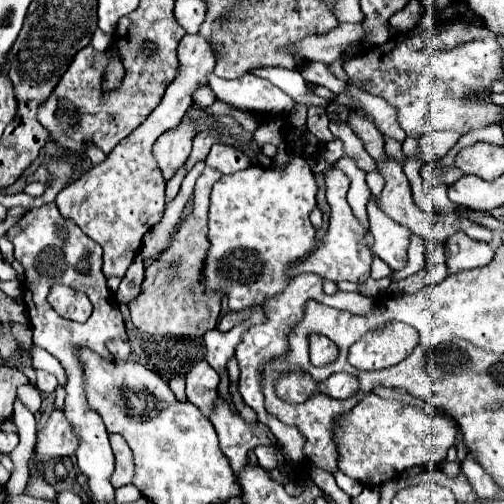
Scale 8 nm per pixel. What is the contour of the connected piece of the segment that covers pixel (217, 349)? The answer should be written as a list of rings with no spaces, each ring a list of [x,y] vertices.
[[[253,307],[251,313],[249,313],[249,317],[247,317],[245,321],[237,323],[231,331],[227,331],[227,333],[221,333],[221,331],[217,331],[217,329],[207,331],[207,333],[203,335],[205,349],[207,349],[205,361],[207,361],[215,371],[219,371],[219,373],[221,373],[221,371],[227,371],[227,361],[229,361],[229,357],[235,353],[235,347],[239,345],[241,335],[243,335],[249,327],[253,327],[253,325],[257,325],[257,323],[263,323],[263,321],[265,321],[265,317],[263,317],[263,313],[261,313],[261,307]]]

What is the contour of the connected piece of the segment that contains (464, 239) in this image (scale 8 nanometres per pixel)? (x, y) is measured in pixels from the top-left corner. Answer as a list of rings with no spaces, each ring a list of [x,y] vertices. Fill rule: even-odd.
[[[463,231],[451,235],[445,243],[445,261],[447,261],[449,275],[483,267],[491,259],[493,259],[493,249],[483,241],[469,239]]]

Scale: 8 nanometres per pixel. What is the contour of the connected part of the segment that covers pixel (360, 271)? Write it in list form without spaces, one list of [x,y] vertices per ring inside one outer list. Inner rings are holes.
[[[327,169],[323,175],[325,175],[325,189],[327,189],[327,203],[331,207],[329,229],[323,237],[323,243],[319,247],[315,247],[315,251],[311,251],[305,259],[301,259],[293,267],[289,267],[289,275],[295,277],[301,273],[315,273],[315,275],[321,275],[321,279],[335,281],[335,283],[337,281],[363,283],[365,279],[369,279],[373,253],[369,251],[369,247],[371,247],[369,233],[363,231],[363,227],[359,225],[359,221],[355,219],[349,203],[347,203],[347,191],[349,191],[351,181],[341,169]]]

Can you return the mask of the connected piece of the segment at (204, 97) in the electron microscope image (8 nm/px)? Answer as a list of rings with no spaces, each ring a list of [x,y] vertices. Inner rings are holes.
[[[199,85],[199,89],[193,93],[193,109],[207,109],[211,105],[211,93],[207,85]]]

